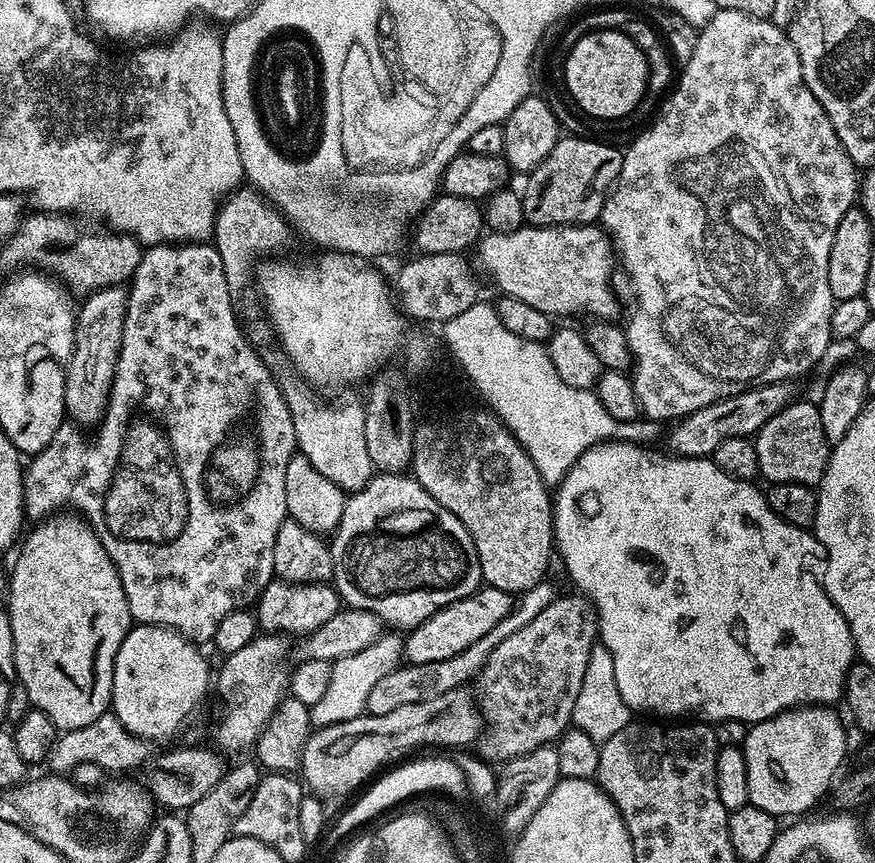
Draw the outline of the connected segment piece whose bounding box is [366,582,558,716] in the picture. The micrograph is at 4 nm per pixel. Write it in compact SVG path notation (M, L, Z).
M545 582L526 590L513 603L512 612L506 614L506 618L502 618L502 622L498 622L494 626L494 630L490 630L490 634L485 634L483 638L478 638L478 642L466 646L466 650L462 650L462 654L454 654L454 658L445 658L442 662L401 663L400 667L395 668L390 674L386 674L386 678L381 678L374 685L374 690L370 690L366 700L367 715L391 714L393 710L399 710L401 706L414 706L414 702L430 702L430 698L439 698L442 694L450 694L450 690L465 687L477 677L480 669L490 658L494 646L498 646L498 642L503 642L506 638L510 638L510 634L522 630L522 626L534 622L534 618L538 618L538 614L542 614L542 610L546 610L546 606L550 606L550 602L556 600L557 589L552 589L550 584Z

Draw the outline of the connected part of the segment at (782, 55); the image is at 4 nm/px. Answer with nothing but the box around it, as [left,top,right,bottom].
[599,8,858,422]

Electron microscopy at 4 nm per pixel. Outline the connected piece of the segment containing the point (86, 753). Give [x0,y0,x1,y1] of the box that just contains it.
[46,710,149,774]

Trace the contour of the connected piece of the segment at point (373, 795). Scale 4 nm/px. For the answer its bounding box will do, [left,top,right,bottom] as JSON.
[326,754,468,844]

